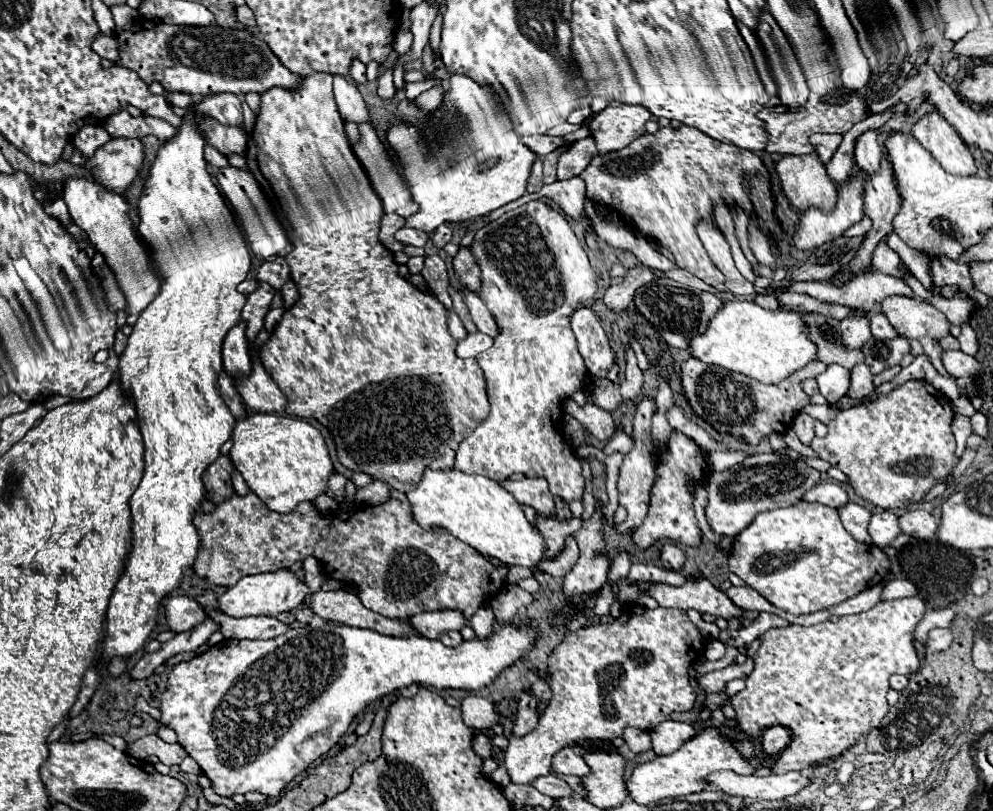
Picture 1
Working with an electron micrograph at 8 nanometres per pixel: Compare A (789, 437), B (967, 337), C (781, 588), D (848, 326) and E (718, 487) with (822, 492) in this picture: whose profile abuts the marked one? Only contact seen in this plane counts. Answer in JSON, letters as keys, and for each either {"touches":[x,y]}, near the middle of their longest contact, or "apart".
{"A":"apart","B":"apart","C":{"touches":[818,502]},"D":"apart","E":{"touches":[809,488]}}

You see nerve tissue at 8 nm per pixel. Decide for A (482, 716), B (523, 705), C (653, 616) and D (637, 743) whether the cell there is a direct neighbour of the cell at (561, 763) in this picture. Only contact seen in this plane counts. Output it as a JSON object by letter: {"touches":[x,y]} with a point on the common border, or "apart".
{"A":"apart","B":"apart","C":{"touches":[555,754]},"D":"apart"}

